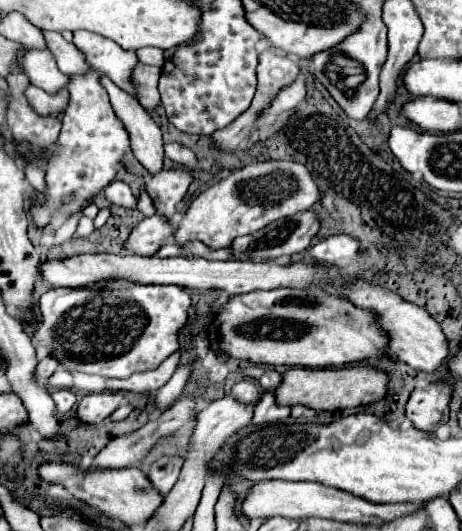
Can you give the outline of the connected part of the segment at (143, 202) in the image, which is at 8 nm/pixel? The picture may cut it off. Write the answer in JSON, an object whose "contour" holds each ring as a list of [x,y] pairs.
{"contour":[[[145,185],[141,187],[141,193],[139,193],[139,197],[137,197],[137,209],[143,213],[143,215],[155,215],[155,205],[153,205],[153,201],[151,201],[151,197],[147,195],[147,191],[145,191]]]}

